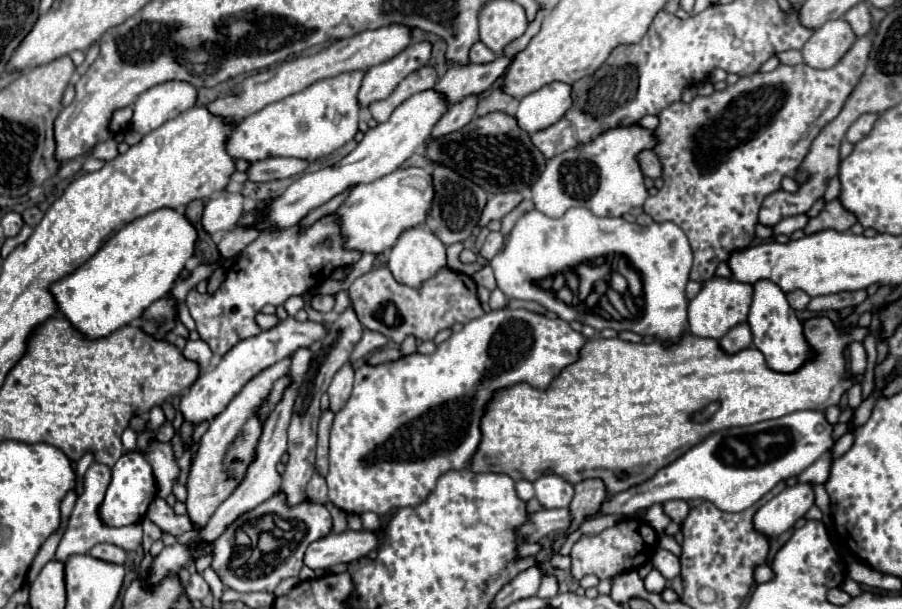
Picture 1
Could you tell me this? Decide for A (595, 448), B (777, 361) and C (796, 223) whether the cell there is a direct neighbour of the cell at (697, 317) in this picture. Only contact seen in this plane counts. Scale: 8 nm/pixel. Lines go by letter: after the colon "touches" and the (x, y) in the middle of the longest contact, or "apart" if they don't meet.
A: touches (701, 336)
B: touches (751, 303)
C: apart

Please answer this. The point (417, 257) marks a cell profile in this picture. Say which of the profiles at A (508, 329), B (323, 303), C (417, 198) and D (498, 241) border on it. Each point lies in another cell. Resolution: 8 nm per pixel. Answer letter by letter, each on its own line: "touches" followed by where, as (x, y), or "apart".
A: apart
B: apart
C: touches (403, 232)
D: apart

